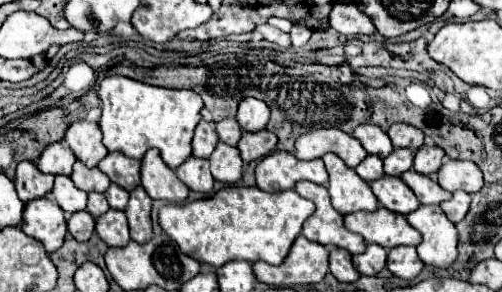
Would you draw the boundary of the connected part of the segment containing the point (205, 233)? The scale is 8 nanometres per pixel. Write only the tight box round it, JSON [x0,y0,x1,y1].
[159,187,315,267]

